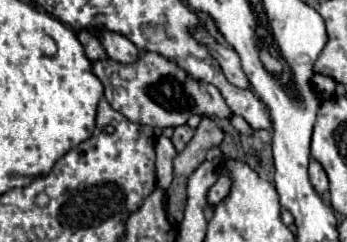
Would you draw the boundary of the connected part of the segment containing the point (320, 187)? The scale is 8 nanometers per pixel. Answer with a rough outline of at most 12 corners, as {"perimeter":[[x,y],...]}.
{"perimeter":[[312,158],[308,176],[318,194],[329,189],[324,168]]}

